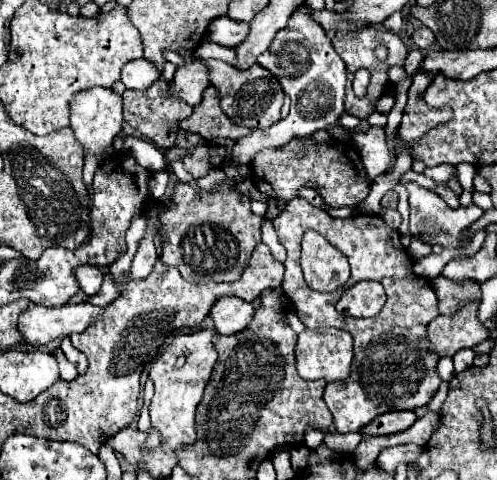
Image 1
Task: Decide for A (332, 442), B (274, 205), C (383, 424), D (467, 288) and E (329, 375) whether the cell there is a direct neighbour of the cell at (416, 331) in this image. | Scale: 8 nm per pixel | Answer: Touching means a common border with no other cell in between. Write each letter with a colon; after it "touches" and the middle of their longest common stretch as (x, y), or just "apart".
A: touches (348, 432)
B: touches (280, 212)
C: touches (386, 412)
D: touches (436, 296)
E: touches (353, 348)

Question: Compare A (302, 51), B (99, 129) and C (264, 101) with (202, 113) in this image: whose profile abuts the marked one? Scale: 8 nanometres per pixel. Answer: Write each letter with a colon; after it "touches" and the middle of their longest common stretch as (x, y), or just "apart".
A: touches (246, 135)
B: apart
C: touches (224, 111)

